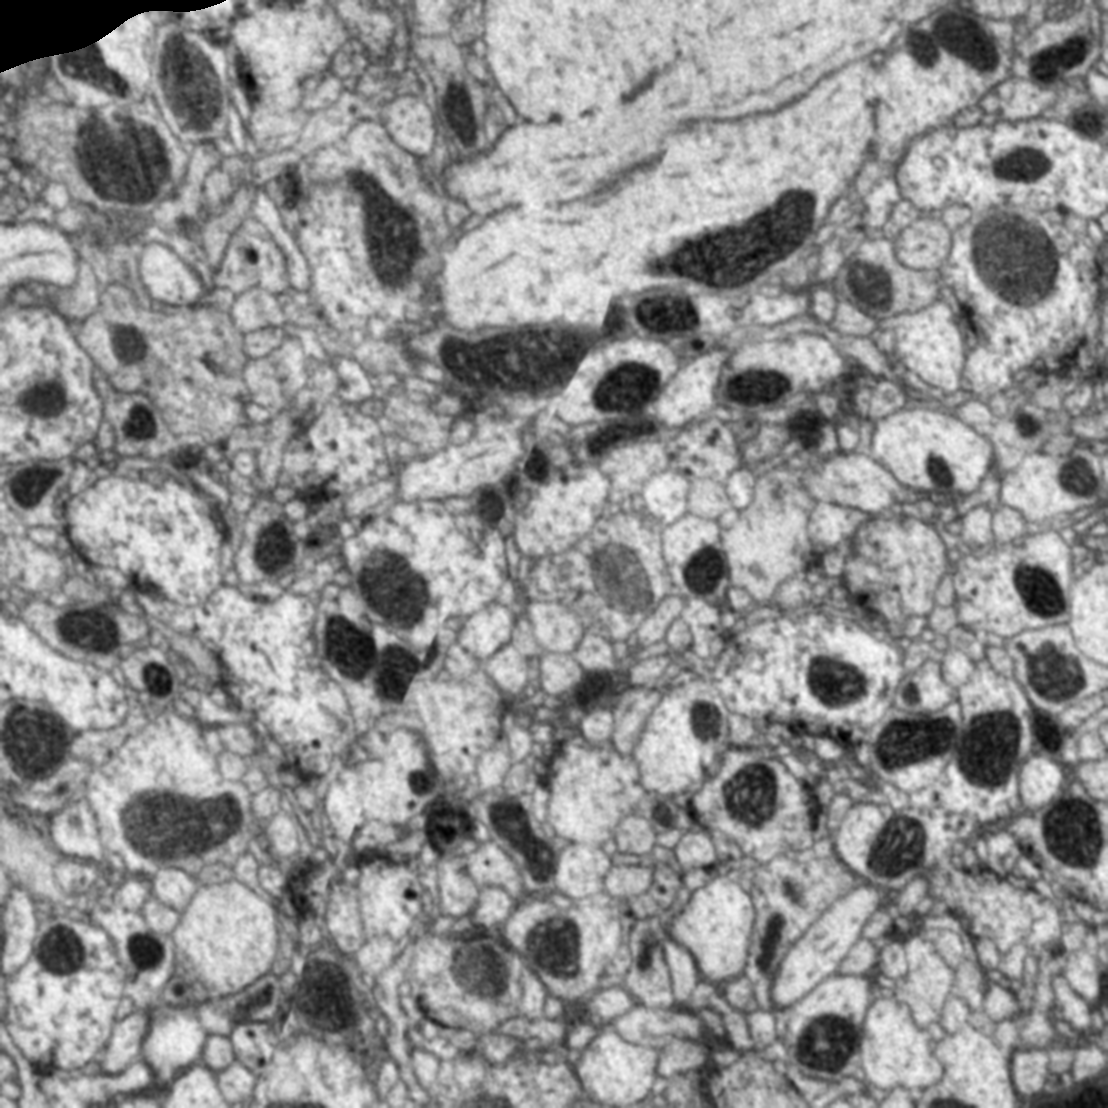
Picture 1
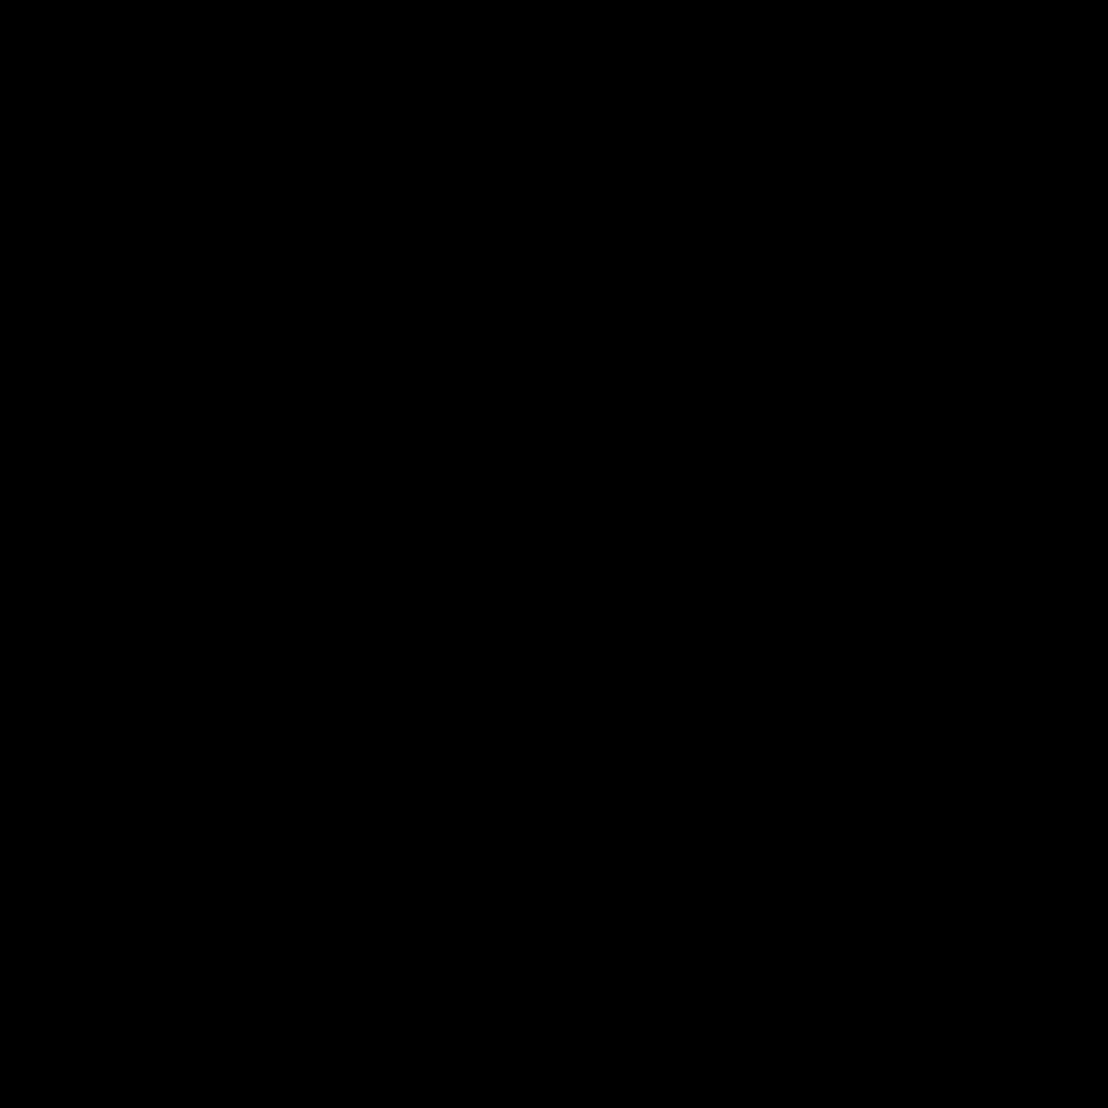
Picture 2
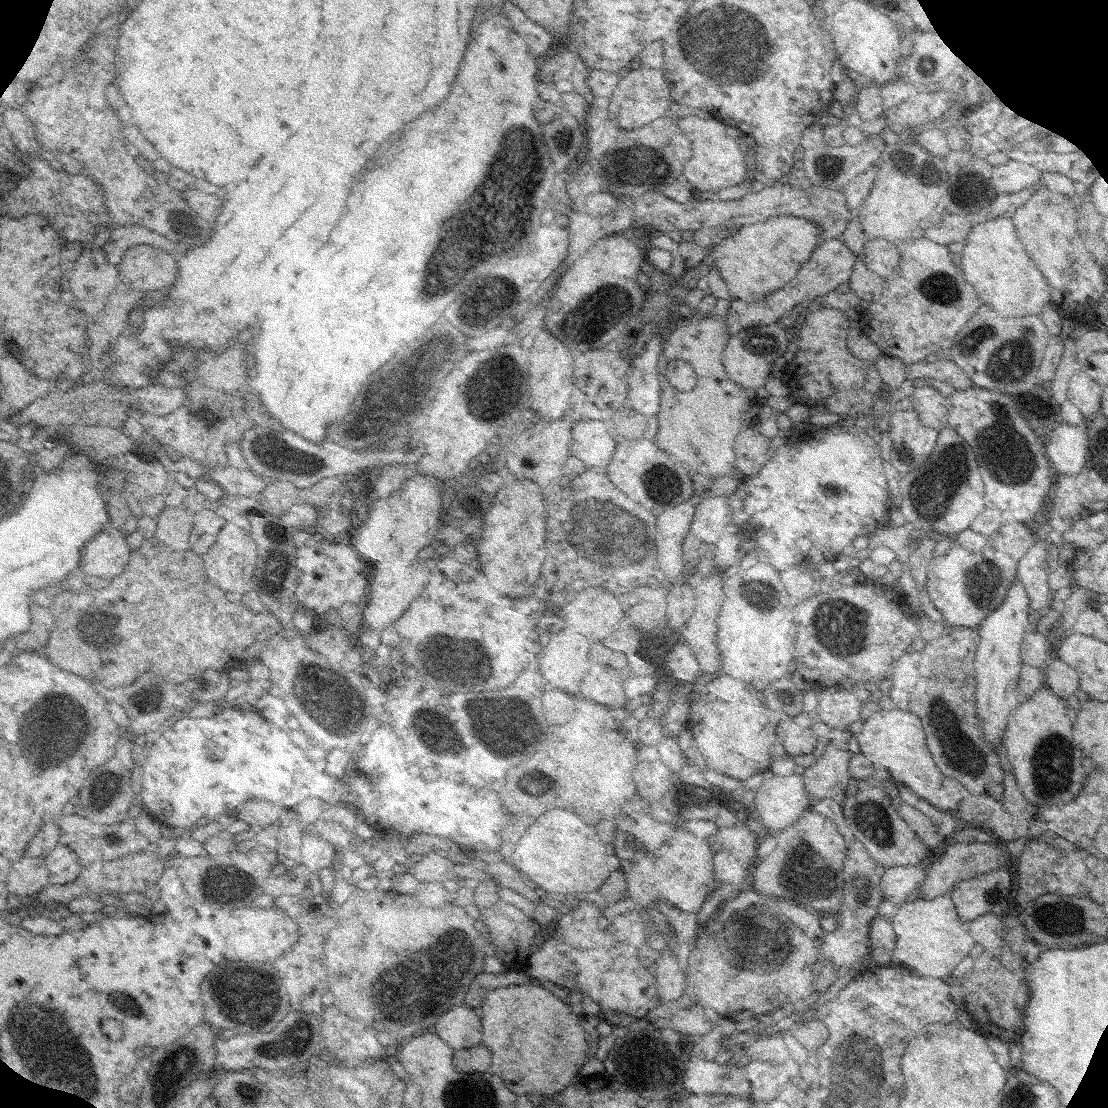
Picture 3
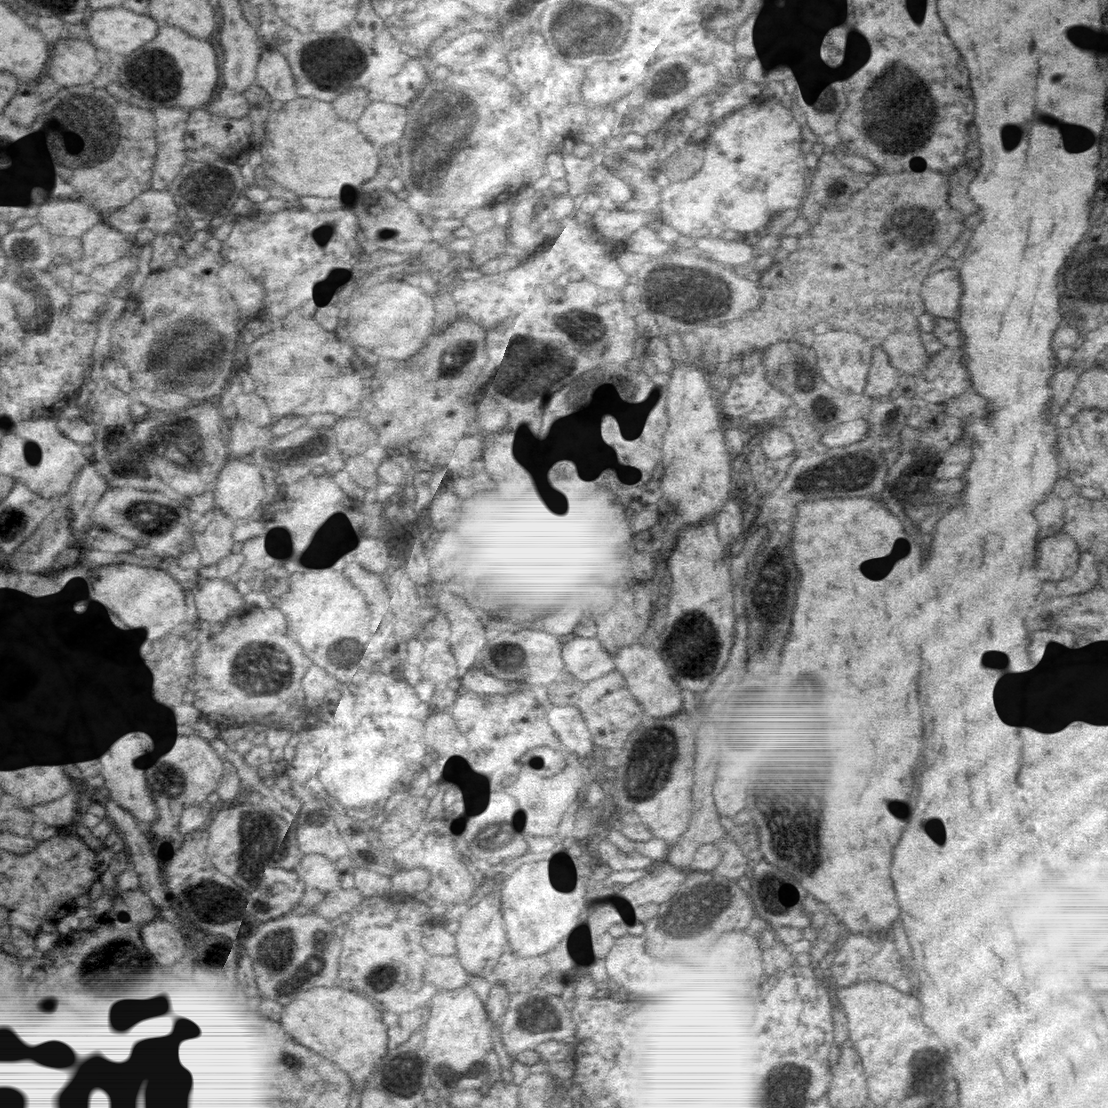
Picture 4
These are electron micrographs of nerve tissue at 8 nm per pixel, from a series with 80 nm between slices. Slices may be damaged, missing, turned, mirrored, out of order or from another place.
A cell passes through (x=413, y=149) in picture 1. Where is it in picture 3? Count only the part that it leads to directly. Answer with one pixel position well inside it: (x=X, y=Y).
(x=147, y=268)

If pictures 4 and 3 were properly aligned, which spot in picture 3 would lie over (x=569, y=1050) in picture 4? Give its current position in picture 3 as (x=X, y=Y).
(x=816, y=118)

